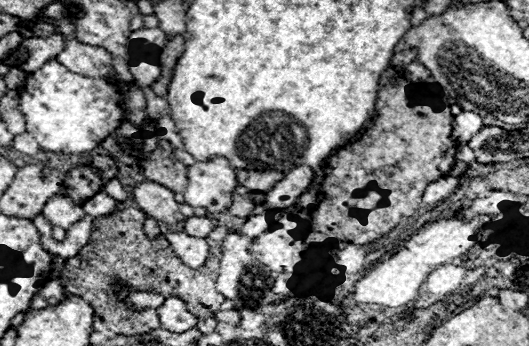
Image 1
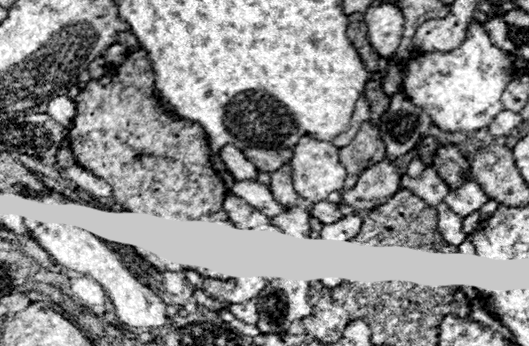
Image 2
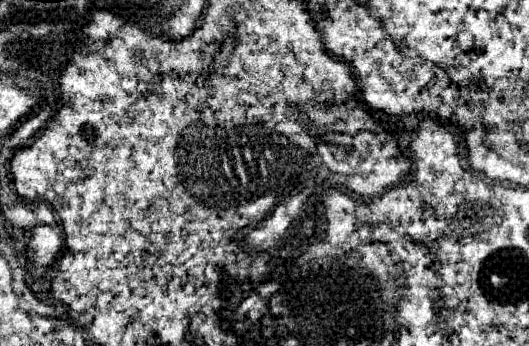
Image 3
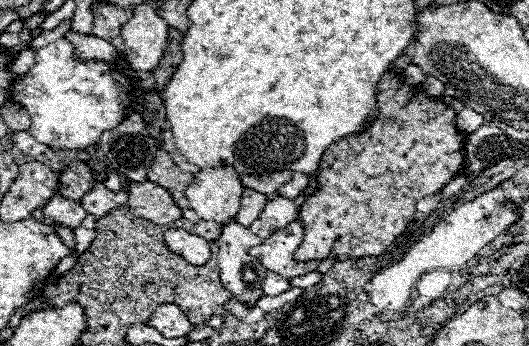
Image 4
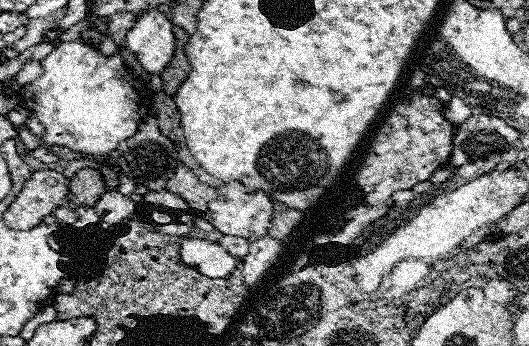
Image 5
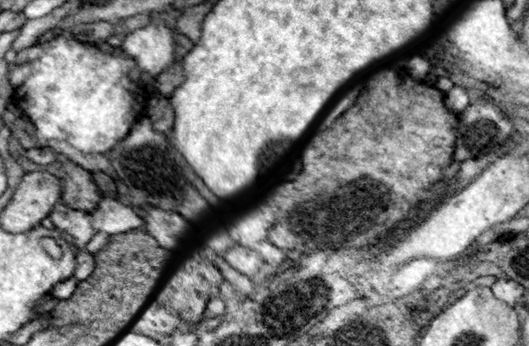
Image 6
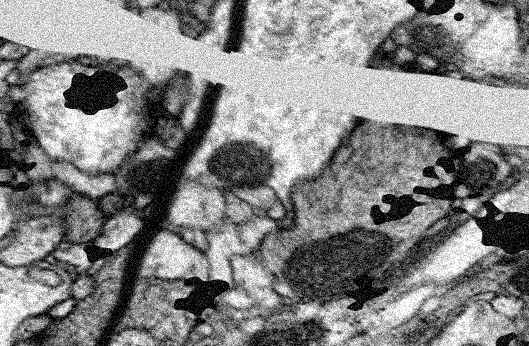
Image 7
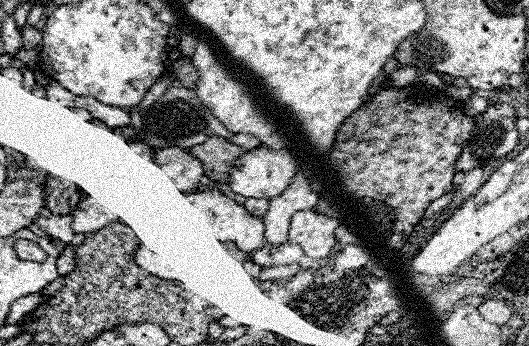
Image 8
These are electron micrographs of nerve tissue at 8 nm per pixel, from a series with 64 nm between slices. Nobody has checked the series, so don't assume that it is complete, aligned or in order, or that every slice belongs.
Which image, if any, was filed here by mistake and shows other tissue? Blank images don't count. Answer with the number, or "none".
3

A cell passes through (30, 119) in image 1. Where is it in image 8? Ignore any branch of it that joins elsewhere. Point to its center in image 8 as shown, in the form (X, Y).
(108, 49)

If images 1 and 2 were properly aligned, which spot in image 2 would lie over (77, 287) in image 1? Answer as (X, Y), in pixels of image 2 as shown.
(450, 305)

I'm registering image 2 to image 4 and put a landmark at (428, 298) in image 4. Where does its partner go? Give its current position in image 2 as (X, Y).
(99, 310)

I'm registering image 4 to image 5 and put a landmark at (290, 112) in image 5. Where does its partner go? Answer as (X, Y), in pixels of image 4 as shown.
(271, 102)

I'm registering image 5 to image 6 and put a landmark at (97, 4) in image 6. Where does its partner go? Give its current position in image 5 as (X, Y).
(100, 2)

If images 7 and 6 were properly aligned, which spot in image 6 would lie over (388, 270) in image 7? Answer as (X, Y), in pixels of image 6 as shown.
(391, 231)

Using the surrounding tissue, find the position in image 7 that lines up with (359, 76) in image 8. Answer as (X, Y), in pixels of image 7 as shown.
(360, 51)

